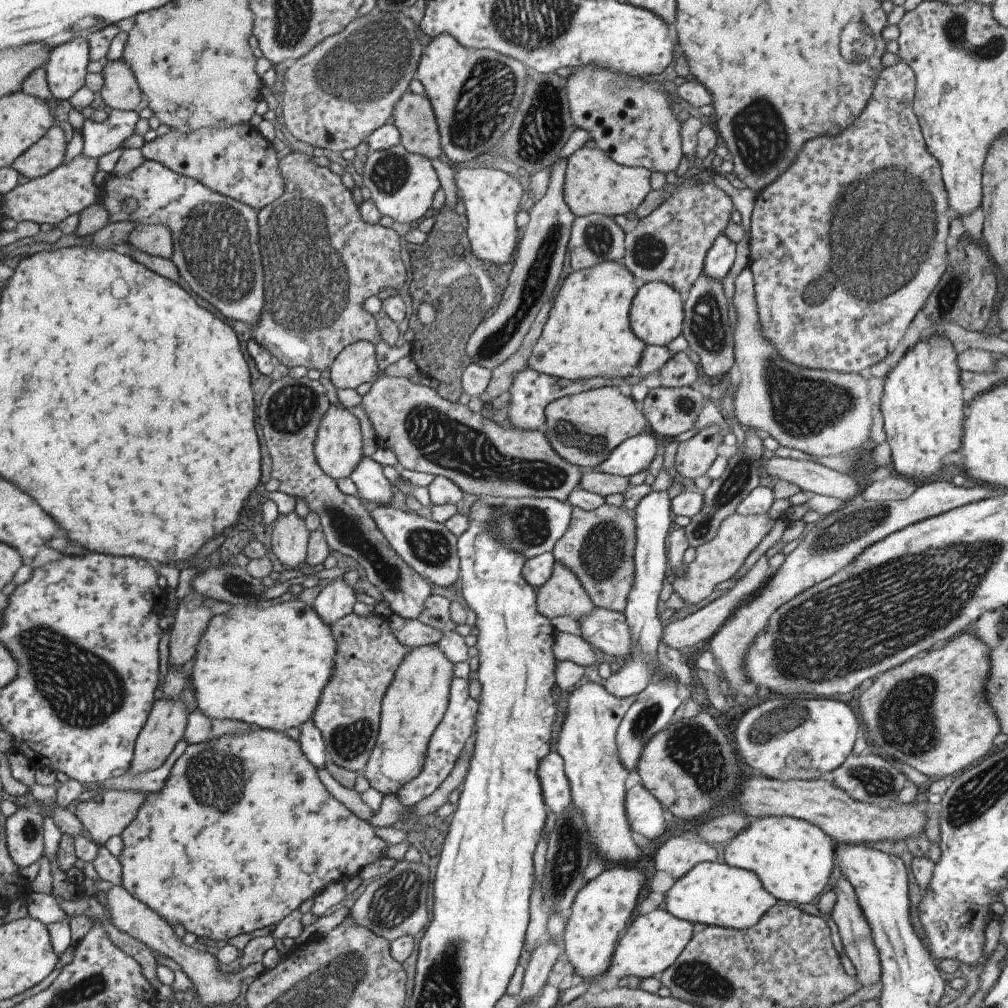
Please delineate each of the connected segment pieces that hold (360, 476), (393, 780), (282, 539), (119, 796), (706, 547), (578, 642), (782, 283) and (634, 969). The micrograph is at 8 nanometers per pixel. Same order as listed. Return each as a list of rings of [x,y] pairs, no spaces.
[[[363,456],[351,470],[349,478],[356,488],[355,496],[370,509],[373,506],[400,504],[398,494],[381,472],[382,466],[370,457]]]
[[[437,643],[413,647],[399,662],[393,682],[381,699],[377,738],[363,770],[369,786],[377,792],[395,795],[399,786],[419,774],[429,737],[448,703],[453,664],[443,656]]]
[[[295,510],[288,514],[277,514],[271,526],[270,550],[287,569],[305,561],[308,530],[304,519]]]
[[[109,789],[93,800],[77,802],[73,814],[97,845],[121,834],[135,818],[147,792]]]
[[[735,512],[722,520],[715,538],[694,548],[693,561],[687,564],[683,574],[672,582],[672,589],[685,602],[685,607],[701,602],[709,596],[713,586],[733,576],[747,558],[747,554],[767,536],[767,532],[773,528],[773,523],[767,513],[759,516],[739,516]]]
[[[555,632],[553,644],[551,644],[551,654],[556,661],[571,661],[583,666],[584,669],[595,662],[591,646],[581,637],[571,633]]]
[[[898,60],[893,66],[883,67],[875,78],[873,92],[863,112],[853,120],[853,124],[837,132],[835,136],[817,136],[813,140],[807,140],[793,158],[791,166],[755,195],[747,238],[749,265],[746,268],[752,276],[761,336],[773,344],[783,360],[799,368],[857,374],[881,362],[899,344],[909,322],[922,309],[947,266],[945,242],[949,232],[950,214],[947,210],[946,190],[941,182],[939,164],[925,148],[923,135],[911,106],[914,86],[915,76],[905,62]]]
[[[659,907],[644,915],[635,915],[635,918],[629,922],[622,934],[617,939],[617,944],[611,954],[609,968],[597,976],[595,980],[579,980],[575,984],[564,990],[565,996],[559,1000],[557,1006],[563,1006],[573,999],[581,996],[583,993],[596,987],[610,989],[616,986],[616,982],[623,976],[633,976],[639,979],[647,977],[657,977],[667,966],[671,966],[679,952],[685,948],[689,939],[693,936],[693,924],[683,919],[671,916],[669,912]]]

